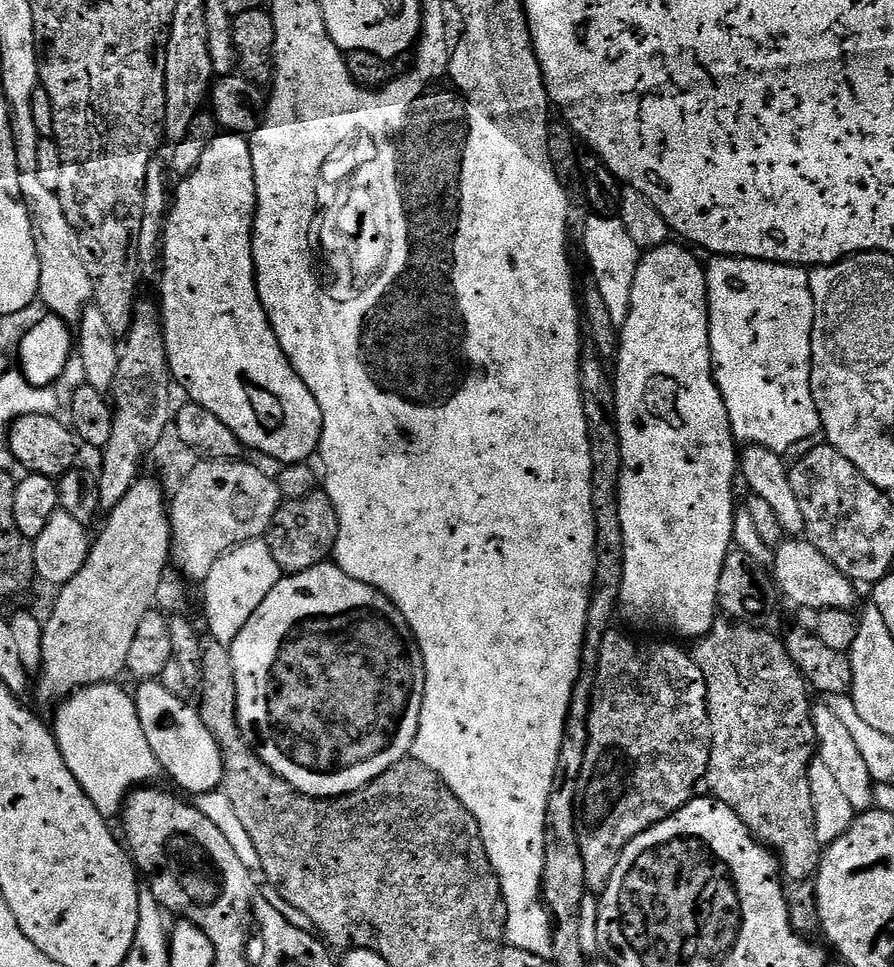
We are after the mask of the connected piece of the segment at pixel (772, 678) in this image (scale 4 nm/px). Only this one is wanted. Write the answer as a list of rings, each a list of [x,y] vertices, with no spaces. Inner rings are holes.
[[[727,618],[717,619],[705,636],[699,637],[695,641],[696,649],[691,649],[690,655],[695,660],[696,665],[702,670],[706,690],[708,691],[708,720],[712,724],[712,753],[708,759],[708,771],[706,773],[707,791],[715,799],[721,800],[742,822],[748,827],[757,840],[763,842],[774,853],[781,873],[789,881],[807,880],[820,867],[820,858],[822,855],[822,845],[814,834],[814,802],[810,798],[810,782],[808,781],[808,765],[814,759],[813,745],[816,743],[814,726],[812,725],[812,704],[810,689],[804,682],[804,675],[790,662],[790,654],[786,654],[783,639],[779,635],[775,636],[772,632],[767,632],[764,626],[754,624],[741,624],[733,622]]]

